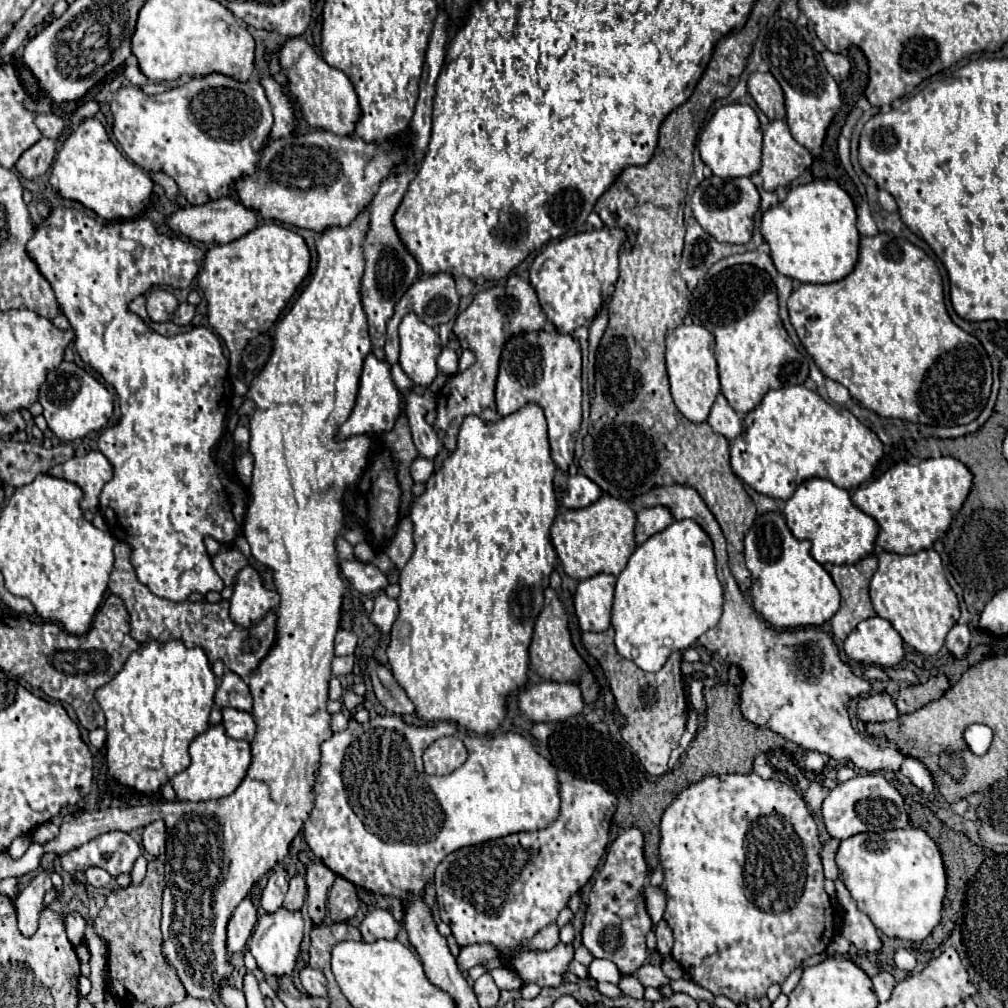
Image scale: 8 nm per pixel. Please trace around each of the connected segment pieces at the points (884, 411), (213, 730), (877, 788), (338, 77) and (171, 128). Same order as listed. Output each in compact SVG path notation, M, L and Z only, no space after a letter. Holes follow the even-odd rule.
M880 233L876 237L862 237L860 241L860 259L856 263L856 269L844 277L842 281L834 281L834 283L824 283L824 285L812 285L812 283L802 283L788 299L788 311L790 311L790 321L800 337L800 341L804 343L806 351L812 355L812 359L816 361L816 365L820 367L820 371L832 379L842 383L856 401L860 401L864 407L872 409L874 413L878 413L880 417L898 417L898 419L906 419L912 423L924 423L924 425L938 425L938 427L954 427L954 425L966 425L970 421L974 421L990 395L992 389L992 363L988 359L986 349L982 347L982 343L966 333L964 329L960 329L948 315L946 305L944 305L944 291L942 291L942 277L940 271L936 267L936 261L932 257L928 257L920 247L908 243L904 237L894 237L888 233Z
M218 723L196 737L190 745L190 767L178 773L170 783L182 801L208 801L230 795L246 777L252 753L248 741L238 741L226 735L224 725Z
M856 775L844 783L838 783L822 803L822 815L830 837L848 839L862 831L884 833L908 825L908 811L900 791L888 783L882 775ZM874 805L874 815L872 815Z
M300 37L288 39L280 51L280 63L288 77L288 89L294 101L298 103L304 119L324 131L332 131L336 135L354 135L354 127L360 121L362 109L356 99L356 91L352 81L340 71L330 67L324 59L316 55L316 51Z
M220 73L194 77L182 87L146 97L134 85L122 87L110 101L110 109L114 113L112 131L122 151L144 171L164 171L166 175L170 175L178 183L180 193L188 199L190 205L204 205L208 201L228 197L230 185L236 179L252 175L256 171L264 141L268 141L272 129L272 109L260 81L250 79L246 83L240 83Z

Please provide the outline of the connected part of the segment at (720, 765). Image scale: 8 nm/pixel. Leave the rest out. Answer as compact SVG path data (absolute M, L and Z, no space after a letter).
M719 683L706 686L704 689L704 697L706 697L706 705L708 705L708 709L706 709L706 727L704 727L704 731L700 731L694 737L690 749L686 751L686 759L680 763L680 767L668 771L666 775L658 777L656 781L648 781L646 785L636 789L632 795L618 797L618 809L616 809L612 821L622 829L628 829L632 825L642 829L644 839L646 839L644 855L646 855L650 871L654 871L656 865L658 865L660 817L662 817L664 809L676 799L676 793L684 791L688 785L692 785L692 783L696 783L696 781L700 781L702 777L708 777L708 775L750 773L756 753L770 753L770 751L782 749L784 753L792 755L792 759L796 763L804 761L806 751L800 745L790 743L784 737L780 741L780 735L772 733L770 729L756 727L750 721L746 721L744 715L740 713L738 696L739 691L732 684Z

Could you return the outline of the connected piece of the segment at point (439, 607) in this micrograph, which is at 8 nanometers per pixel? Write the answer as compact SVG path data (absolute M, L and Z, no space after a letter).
M530 403L522 407L520 411L486 425L480 417L468 415L460 427L458 435L458 447L450 457L444 461L442 469L434 473L426 481L426 491L414 499L412 505L412 523L414 523L414 543L416 549L406 563L406 567L400 573L400 613L392 625L390 631L390 643L386 649L390 669L394 673L394 679L404 689L404 693L410 697L410 701L416 707L416 717L422 721L454 721L456 725L488 735L494 733L502 721L508 715L506 697L514 691L518 691L528 681L528 647L534 633L534 621L544 605L544 589L550 585L550 573L557 564L557 555L550 541L550 525L556 517L556 495L554 495L554 473L556 465L550 457L550 445L548 445L548 433L546 433L546 419L538 405Z

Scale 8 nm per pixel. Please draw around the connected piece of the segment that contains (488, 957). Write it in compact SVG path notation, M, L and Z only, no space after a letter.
M476 943L476 945L468 945L460 951L458 957L458 965L462 971L474 967L474 965L484 965L496 957L502 957L502 949L488 945L488 943Z

